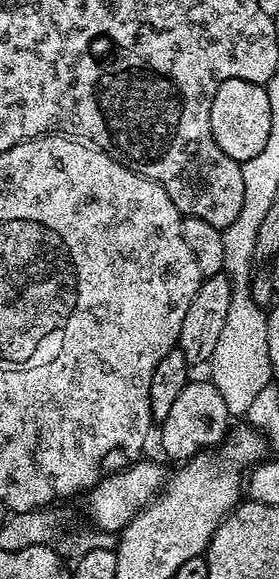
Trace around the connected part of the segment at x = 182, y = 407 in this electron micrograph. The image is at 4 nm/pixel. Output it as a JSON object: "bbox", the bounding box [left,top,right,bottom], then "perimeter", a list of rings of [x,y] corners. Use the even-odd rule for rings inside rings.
{"bbox":[158,379,229,463],"perimeter":[[[209,379],[188,380],[184,384],[183,390],[177,395],[177,399],[173,399],[173,403],[169,407],[169,415],[165,415],[165,419],[158,426],[159,445],[163,448],[165,456],[172,457],[175,463],[182,463],[204,451],[214,450],[229,432],[227,421],[229,422],[229,414],[225,407],[225,399],[221,399],[221,391],[217,391],[215,384]]]}

